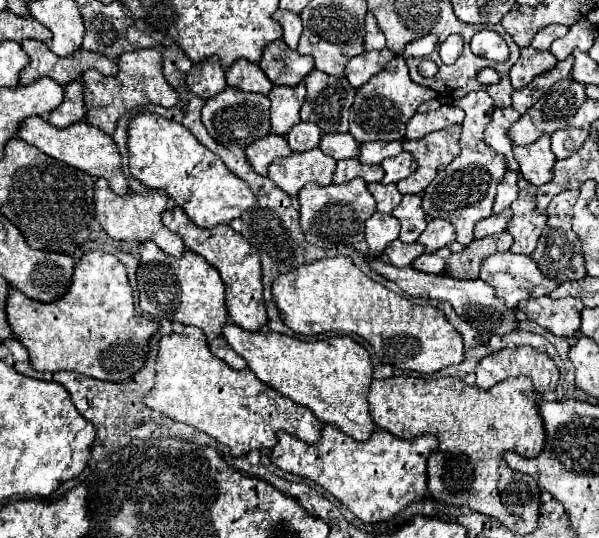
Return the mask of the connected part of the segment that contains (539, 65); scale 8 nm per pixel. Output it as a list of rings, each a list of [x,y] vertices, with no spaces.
[[[522,48],[520,60],[510,70],[510,80],[514,90],[526,88],[536,76],[552,70],[556,66],[556,58],[552,52],[538,52],[534,48]]]

